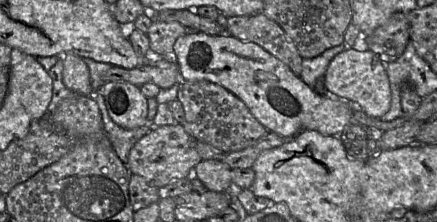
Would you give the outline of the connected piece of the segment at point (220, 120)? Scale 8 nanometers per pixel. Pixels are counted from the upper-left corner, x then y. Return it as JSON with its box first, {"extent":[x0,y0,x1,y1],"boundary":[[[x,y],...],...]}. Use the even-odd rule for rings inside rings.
{"extent":[177,81,268,153],"boundary":[[[179,81],[177,100],[184,109],[186,132],[196,142],[209,144],[224,153],[242,150],[268,133],[239,98],[217,84],[208,81]]]}

